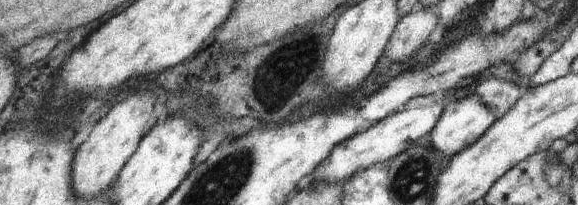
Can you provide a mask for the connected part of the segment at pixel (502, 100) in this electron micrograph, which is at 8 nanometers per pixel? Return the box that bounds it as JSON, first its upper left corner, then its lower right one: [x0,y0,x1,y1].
[474,76,525,121]

